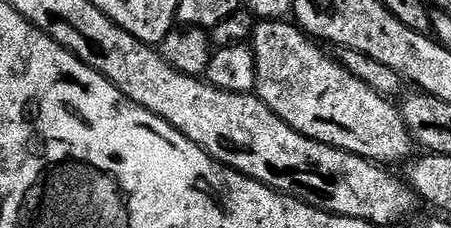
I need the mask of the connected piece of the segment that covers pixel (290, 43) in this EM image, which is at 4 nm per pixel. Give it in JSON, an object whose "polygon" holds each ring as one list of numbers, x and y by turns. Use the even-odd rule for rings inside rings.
{"polygon":[[268,22,254,32,254,59,258,88,267,108,275,110,290,127,319,144,352,153,381,166,405,163,410,157,412,139,404,124,403,113,387,97,369,88,362,80,323,54,319,43,313,42,292,22]]}

